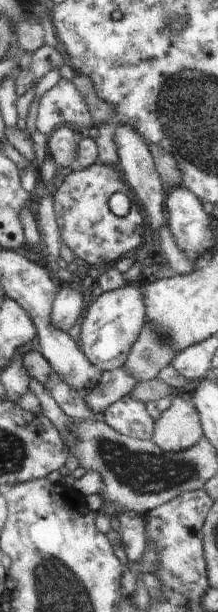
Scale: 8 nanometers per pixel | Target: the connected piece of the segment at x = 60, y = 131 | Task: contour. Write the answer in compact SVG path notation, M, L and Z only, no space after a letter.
M62 125L57 126L50 134L46 149L56 164L64 167L67 172L77 157L77 132L69 126Z

